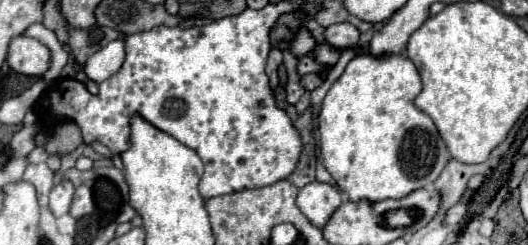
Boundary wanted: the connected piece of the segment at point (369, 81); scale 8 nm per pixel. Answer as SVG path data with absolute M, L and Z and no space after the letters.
M359 54L347 64L345 72L329 88L317 116L321 158L327 172L335 178L339 190L343 190L349 200L357 202L359 198L367 198L369 202L379 202L387 198L403 198L413 190L431 186L445 164L451 160L451 154L441 140L433 120L413 106L419 90L419 72L415 64L403 54Z

